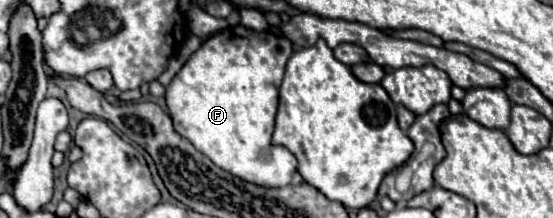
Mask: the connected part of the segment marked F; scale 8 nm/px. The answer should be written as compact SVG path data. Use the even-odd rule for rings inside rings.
M239 26L221 30L213 34L203 46L185 62L185 66L175 74L171 84L167 86L167 110L173 118L175 130L187 138L201 154L211 158L215 166L243 178L245 182L279 188L291 184L293 174L297 172L297 158L283 146L271 144L273 124L279 102L279 86L283 80L287 58L293 54L293 44L271 32L253 32L245 28L245 46L243 32Z

